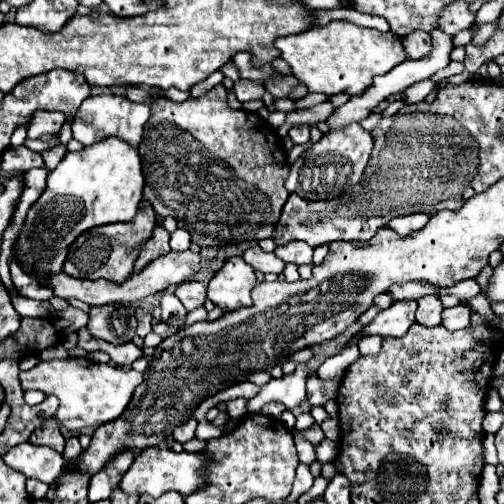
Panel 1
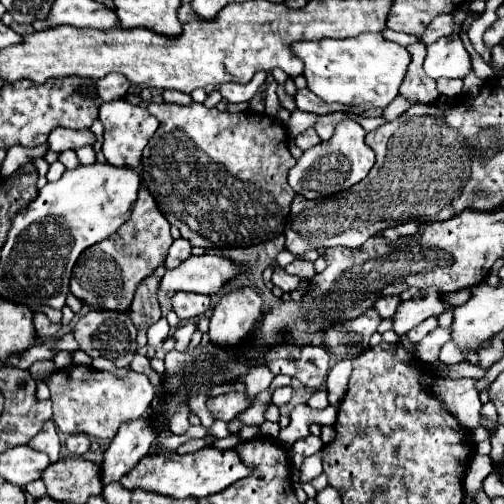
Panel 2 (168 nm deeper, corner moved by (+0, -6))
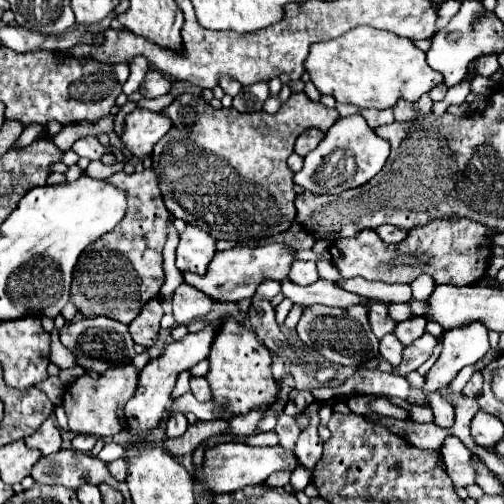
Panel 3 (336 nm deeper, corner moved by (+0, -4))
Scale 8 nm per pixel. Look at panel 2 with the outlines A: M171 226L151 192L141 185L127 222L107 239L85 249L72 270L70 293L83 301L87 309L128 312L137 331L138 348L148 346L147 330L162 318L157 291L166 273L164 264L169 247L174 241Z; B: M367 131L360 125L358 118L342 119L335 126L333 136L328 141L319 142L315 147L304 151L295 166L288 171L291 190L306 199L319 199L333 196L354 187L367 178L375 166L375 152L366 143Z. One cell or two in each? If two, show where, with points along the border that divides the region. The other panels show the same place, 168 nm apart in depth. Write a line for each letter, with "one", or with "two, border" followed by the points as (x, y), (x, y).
A: two, border (163, 266), (159, 266), (138, 285), (131, 299), (129, 311)
B: one

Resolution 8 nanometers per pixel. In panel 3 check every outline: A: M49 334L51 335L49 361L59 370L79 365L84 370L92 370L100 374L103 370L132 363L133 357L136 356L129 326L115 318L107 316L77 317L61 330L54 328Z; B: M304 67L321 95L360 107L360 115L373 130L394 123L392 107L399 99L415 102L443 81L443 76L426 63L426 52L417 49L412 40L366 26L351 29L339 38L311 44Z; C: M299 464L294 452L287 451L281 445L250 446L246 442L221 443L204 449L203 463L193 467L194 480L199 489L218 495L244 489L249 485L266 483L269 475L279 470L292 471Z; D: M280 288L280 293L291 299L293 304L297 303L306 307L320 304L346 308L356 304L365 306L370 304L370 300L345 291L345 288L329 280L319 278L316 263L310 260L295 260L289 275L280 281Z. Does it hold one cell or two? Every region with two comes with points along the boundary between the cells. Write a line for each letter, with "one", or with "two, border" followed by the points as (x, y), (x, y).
A: two, border (59, 330), (57, 332), (59, 340), (75, 355), (75, 360), (78, 364)
B: two, border (391, 108), (376, 109), (361, 109)
C: one
D: two, border (288, 275), (296, 284), (308, 284), (320, 278)

